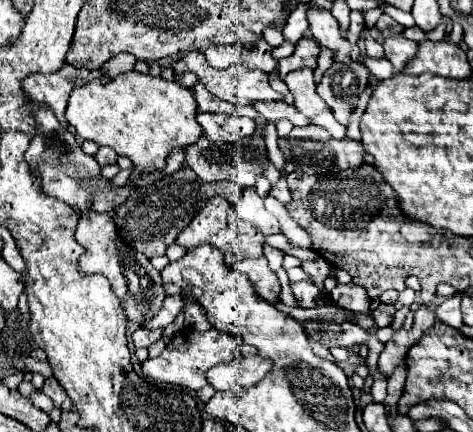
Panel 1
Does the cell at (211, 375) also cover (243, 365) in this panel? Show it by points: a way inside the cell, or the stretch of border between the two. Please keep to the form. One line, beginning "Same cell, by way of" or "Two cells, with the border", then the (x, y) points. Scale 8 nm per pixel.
Same cell, by way of (227, 375)

